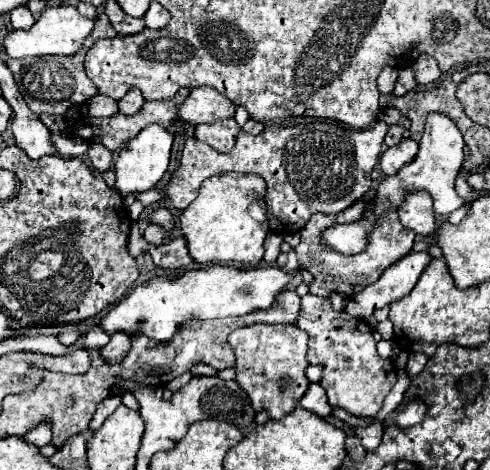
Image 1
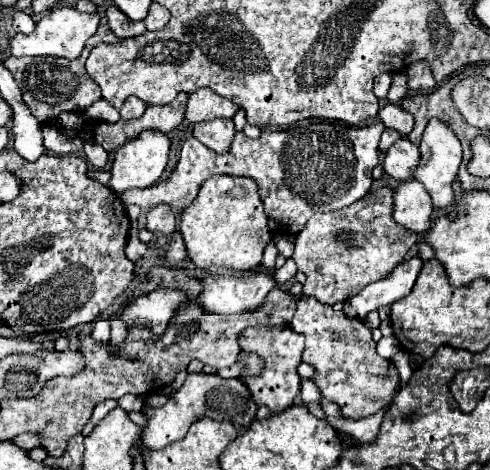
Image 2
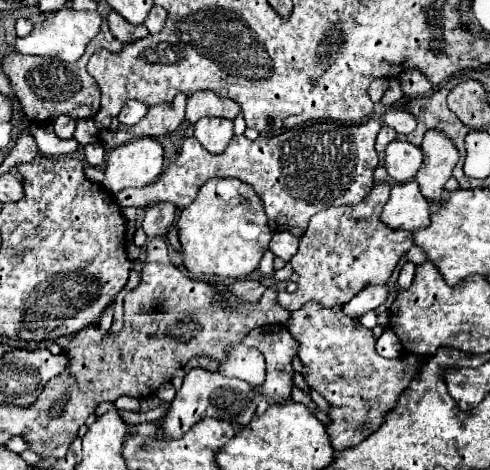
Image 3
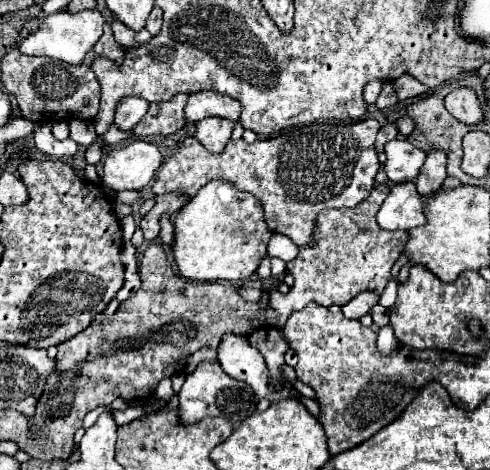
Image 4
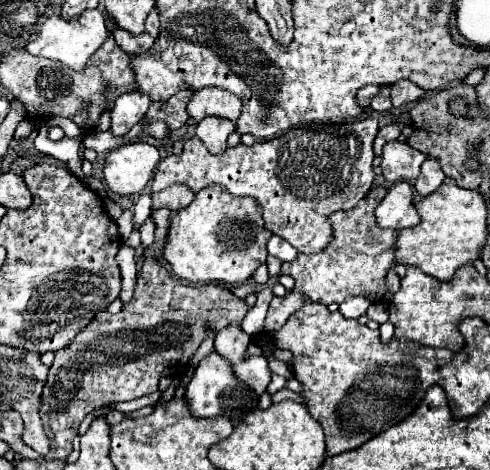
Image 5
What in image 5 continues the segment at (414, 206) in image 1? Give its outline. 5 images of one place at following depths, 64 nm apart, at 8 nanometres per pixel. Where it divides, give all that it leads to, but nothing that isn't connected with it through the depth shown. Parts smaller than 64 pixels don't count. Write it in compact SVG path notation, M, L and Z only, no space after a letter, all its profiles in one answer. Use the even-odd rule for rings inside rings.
M396 182L388 188L388 194L376 208L376 222L382 228L402 230L418 224L420 216L412 208L414 204L414 190L408 182Z

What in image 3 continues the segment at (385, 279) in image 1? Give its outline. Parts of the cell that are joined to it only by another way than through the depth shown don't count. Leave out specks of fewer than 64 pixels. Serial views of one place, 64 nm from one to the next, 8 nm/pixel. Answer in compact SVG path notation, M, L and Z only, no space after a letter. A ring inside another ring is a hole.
M406 262L406 264L400 268L400 276L398 276L398 290L404 290L404 288L408 288L408 284L412 284L414 270L416 270L416 264L412 264L412 262ZM368 286L358 292L348 304L342 306L342 312L350 318L362 318L366 312L376 310L388 296L388 286Z

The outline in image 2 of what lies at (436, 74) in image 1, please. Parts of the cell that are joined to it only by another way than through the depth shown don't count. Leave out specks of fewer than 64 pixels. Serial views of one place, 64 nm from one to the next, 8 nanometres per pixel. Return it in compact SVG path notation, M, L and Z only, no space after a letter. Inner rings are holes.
M424 62L412 64L412 66L406 70L406 76L408 76L408 88L414 90L414 92L418 92L418 90L432 90L432 88L436 86L430 68L428 68L428 64L424 64Z

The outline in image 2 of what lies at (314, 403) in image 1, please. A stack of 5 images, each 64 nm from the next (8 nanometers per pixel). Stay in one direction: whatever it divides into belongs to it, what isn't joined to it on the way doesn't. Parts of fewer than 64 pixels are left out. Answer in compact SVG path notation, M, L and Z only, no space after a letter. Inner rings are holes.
M308 378L300 380L300 396L304 402L318 402L322 398L316 384L312 384L312 380L308 380Z

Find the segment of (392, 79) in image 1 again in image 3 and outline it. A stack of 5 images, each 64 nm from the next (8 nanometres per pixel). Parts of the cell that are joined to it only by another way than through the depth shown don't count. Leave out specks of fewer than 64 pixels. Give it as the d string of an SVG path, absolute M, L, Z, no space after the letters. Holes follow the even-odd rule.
M376 78L376 80L370 84L370 88L368 88L368 96L370 96L372 102L380 102L380 96L384 94L384 88L388 86L386 82L388 82L388 78Z

